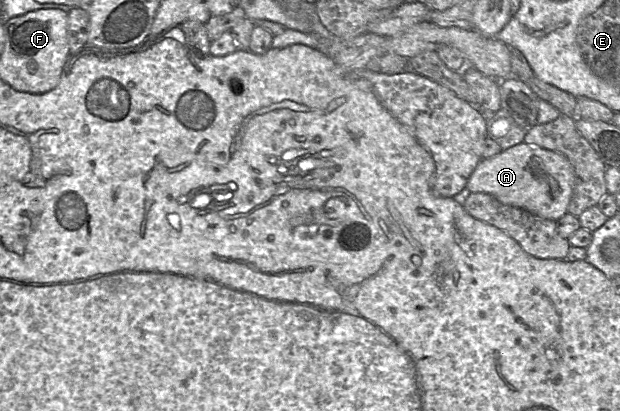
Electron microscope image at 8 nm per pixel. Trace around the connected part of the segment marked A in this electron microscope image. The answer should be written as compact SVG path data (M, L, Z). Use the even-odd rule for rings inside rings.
M522 142L492 158L481 159L465 188L471 193L490 194L504 205L557 221L568 212L574 182L574 167L565 155Z

